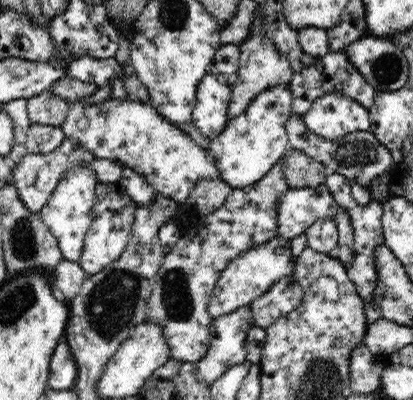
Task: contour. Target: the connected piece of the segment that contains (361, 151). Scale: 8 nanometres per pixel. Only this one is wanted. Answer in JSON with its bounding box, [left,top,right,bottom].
[286,113,394,187]

